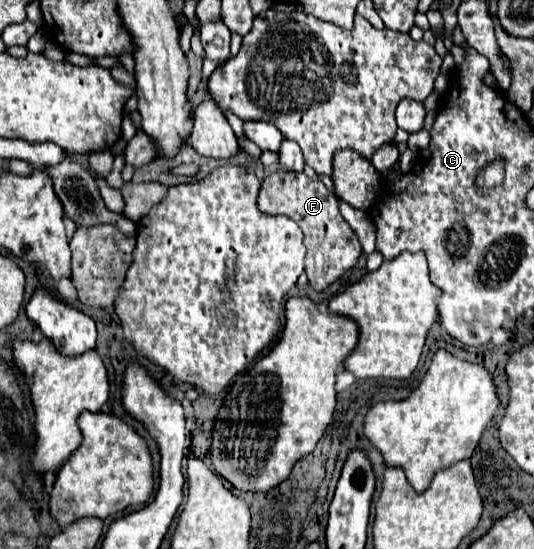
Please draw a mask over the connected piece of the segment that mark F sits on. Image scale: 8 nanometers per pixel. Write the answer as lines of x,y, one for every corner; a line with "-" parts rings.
274,172
266,176
260,186
258,206
262,212
286,214
298,222
304,232
304,244
308,248
306,274
314,290
322,292
328,284
336,282
358,262
358,256
362,254
358,236
342,218
336,196
320,180
308,178
304,172

